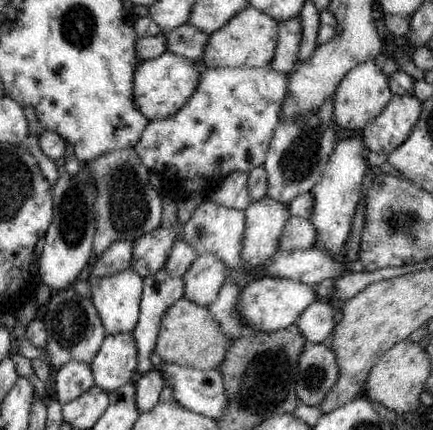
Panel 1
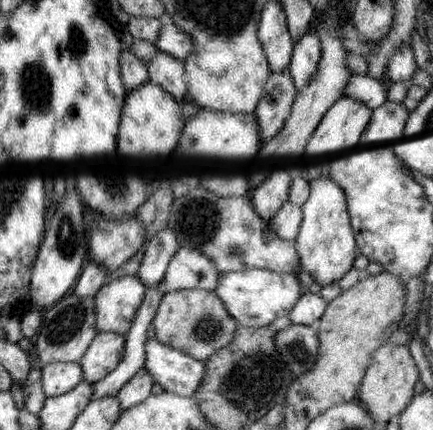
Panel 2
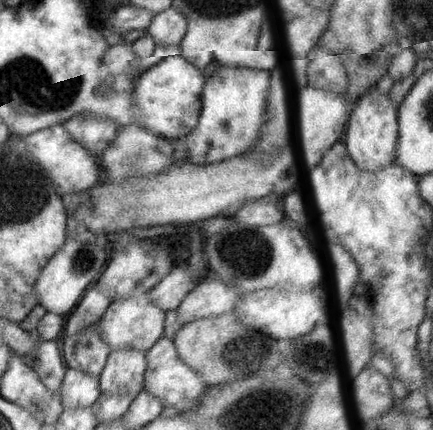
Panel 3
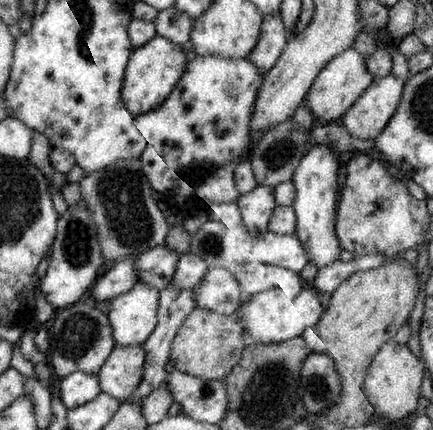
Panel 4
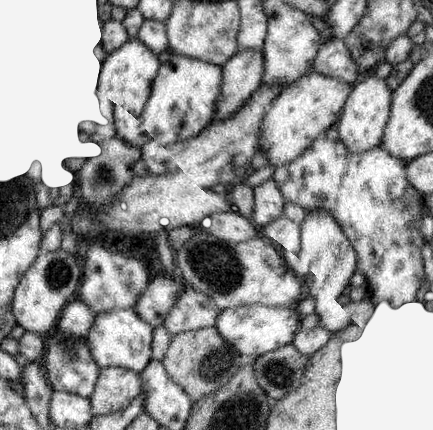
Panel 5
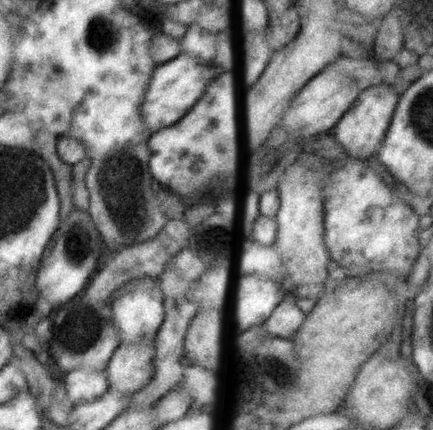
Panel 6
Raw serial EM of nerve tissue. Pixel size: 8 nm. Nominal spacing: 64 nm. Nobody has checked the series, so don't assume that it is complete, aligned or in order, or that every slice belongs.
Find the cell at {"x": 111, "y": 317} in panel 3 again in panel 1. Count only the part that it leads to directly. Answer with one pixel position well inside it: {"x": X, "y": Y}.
{"x": 118, "y": 302}

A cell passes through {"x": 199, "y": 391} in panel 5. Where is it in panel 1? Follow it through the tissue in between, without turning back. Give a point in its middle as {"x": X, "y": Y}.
{"x": 191, "y": 338}

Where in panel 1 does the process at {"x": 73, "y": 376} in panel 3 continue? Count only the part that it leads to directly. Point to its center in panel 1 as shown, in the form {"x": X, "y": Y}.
{"x": 73, "y": 380}

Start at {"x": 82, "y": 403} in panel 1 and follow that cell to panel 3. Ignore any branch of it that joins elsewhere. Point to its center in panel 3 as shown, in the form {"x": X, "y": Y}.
{"x": 75, "y": 429}

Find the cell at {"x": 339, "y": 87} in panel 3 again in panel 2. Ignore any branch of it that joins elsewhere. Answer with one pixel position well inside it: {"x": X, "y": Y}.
{"x": 362, "y": 87}

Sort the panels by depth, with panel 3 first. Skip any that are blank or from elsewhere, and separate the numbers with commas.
3, 5, 2, 6, 4, 1

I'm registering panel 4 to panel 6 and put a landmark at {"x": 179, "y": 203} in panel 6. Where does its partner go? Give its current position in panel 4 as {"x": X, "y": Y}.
{"x": 178, "y": 213}

